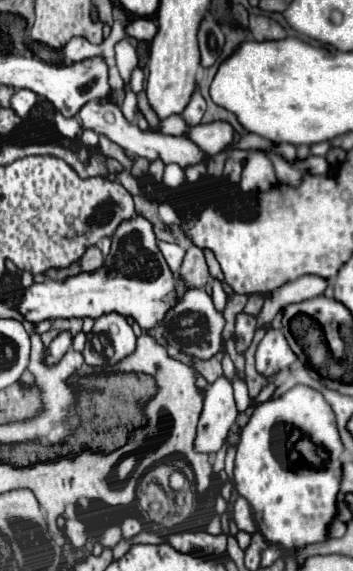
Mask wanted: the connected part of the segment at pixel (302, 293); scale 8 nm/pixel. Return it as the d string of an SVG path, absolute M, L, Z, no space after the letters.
M310 274L306 278L298 278L294 282L288 282L286 286L280 286L278 290L274 290L274 294L266 298L262 312L258 314L258 328L262 328L266 322L272 322L272 318L280 312L280 308L322 296L324 290L326 290L326 282Z

